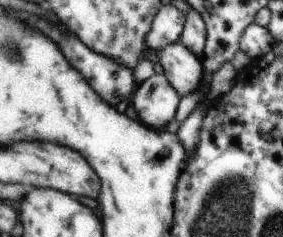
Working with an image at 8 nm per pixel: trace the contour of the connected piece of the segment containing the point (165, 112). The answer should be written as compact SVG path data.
M154 73L136 86L131 106L140 122L159 129L174 119L180 98L162 73Z

